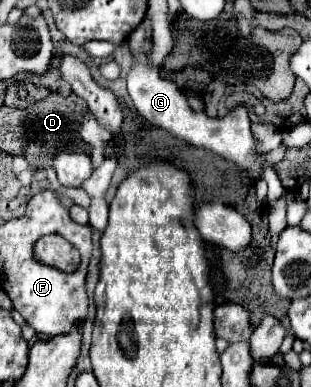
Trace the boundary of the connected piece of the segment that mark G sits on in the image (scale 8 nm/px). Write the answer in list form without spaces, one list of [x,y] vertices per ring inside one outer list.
[[[141,23],[139,29],[131,31],[131,35],[127,37],[129,43],[129,51],[133,55],[133,65],[127,77],[127,89],[129,89],[129,97],[133,99],[135,109],[153,125],[169,131],[171,135],[175,135],[177,139],[187,141],[189,145],[195,147],[203,147],[213,151],[215,155],[225,157],[227,161],[237,163],[243,171],[259,157],[257,153],[253,153],[255,147],[255,139],[251,137],[251,121],[249,121],[249,111],[245,105],[235,107],[229,115],[225,115],[223,119],[211,119],[207,117],[203,111],[193,111],[187,103],[187,97],[177,89],[177,85],[173,81],[163,81],[159,77],[159,67],[149,63],[149,53],[153,49],[153,39],[149,37],[145,25]]]

